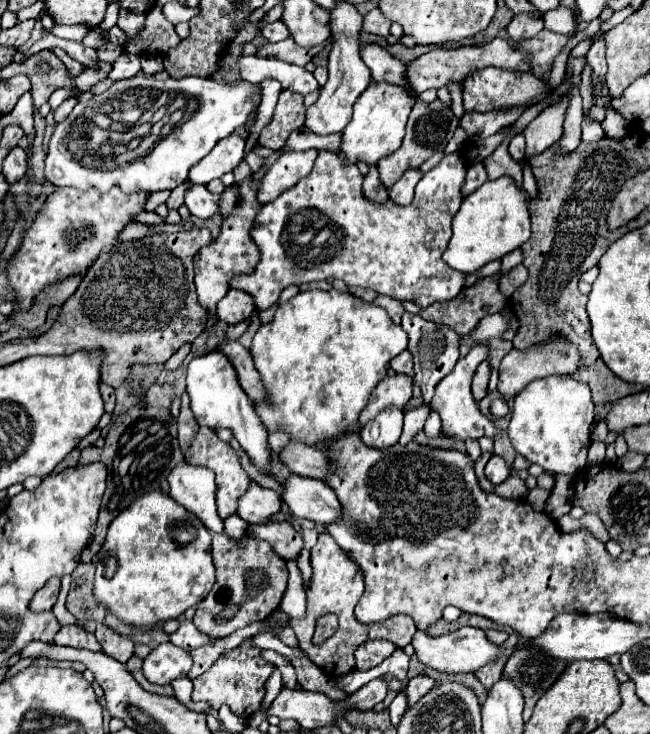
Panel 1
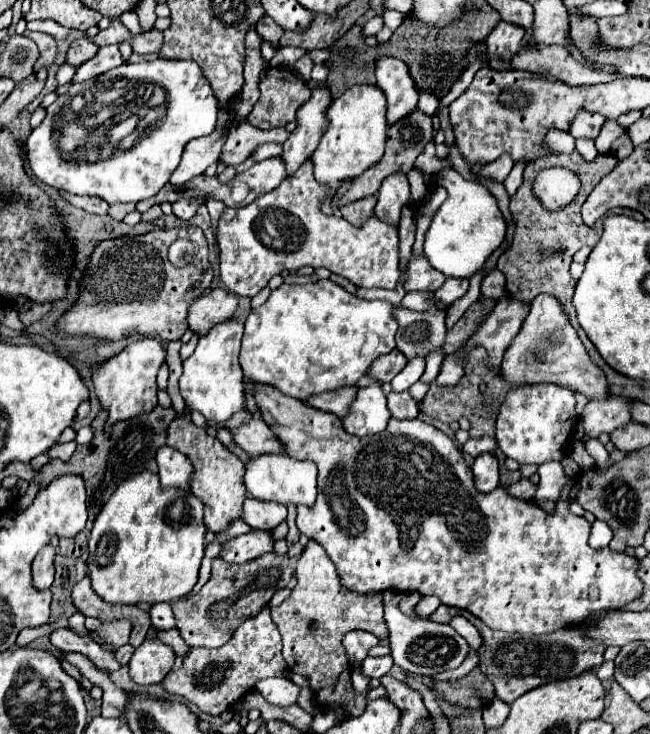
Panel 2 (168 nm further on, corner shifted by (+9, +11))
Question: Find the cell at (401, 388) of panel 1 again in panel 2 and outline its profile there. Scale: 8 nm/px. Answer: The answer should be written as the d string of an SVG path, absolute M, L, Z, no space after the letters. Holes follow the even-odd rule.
M343 387L343 389L331 391L331 393L319 393L319 397L311 397L311 401L305 401L305 403L319 411L327 411L327 413L335 413L337 417L345 417L351 401L355 399L355 393L357 393L355 387Z

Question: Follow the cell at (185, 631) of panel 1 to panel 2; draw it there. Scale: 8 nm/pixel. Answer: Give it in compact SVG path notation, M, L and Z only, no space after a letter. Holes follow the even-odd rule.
M157 603L149 609L149 617L151 617L151 623L153 627L157 629L173 629L175 627L175 617L173 617L173 611L171 611L171 605L169 603Z

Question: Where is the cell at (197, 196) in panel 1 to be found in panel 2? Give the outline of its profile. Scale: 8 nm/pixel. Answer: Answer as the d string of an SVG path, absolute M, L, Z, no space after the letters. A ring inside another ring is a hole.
M179 199L173 203L173 215L181 221L189 221L201 203L205 203L205 199Z

